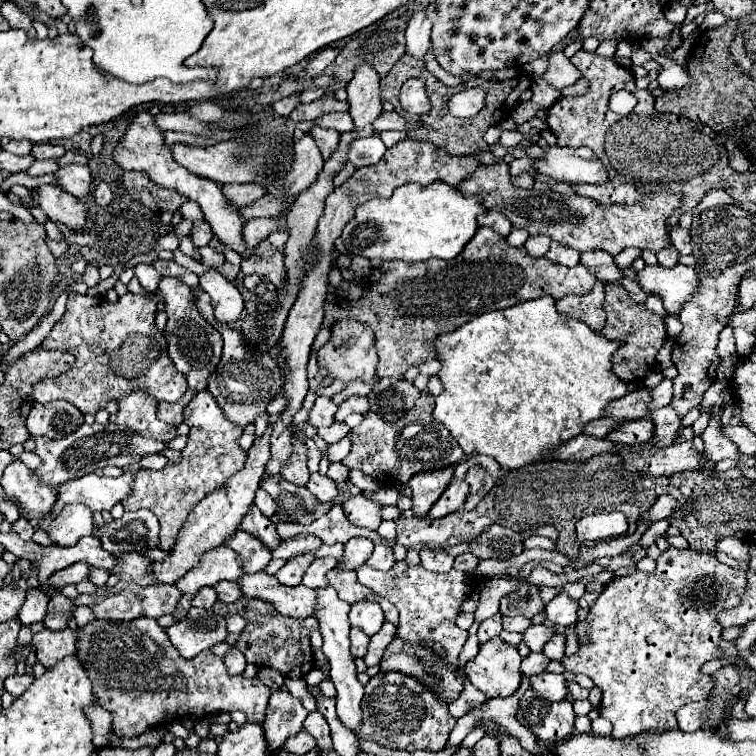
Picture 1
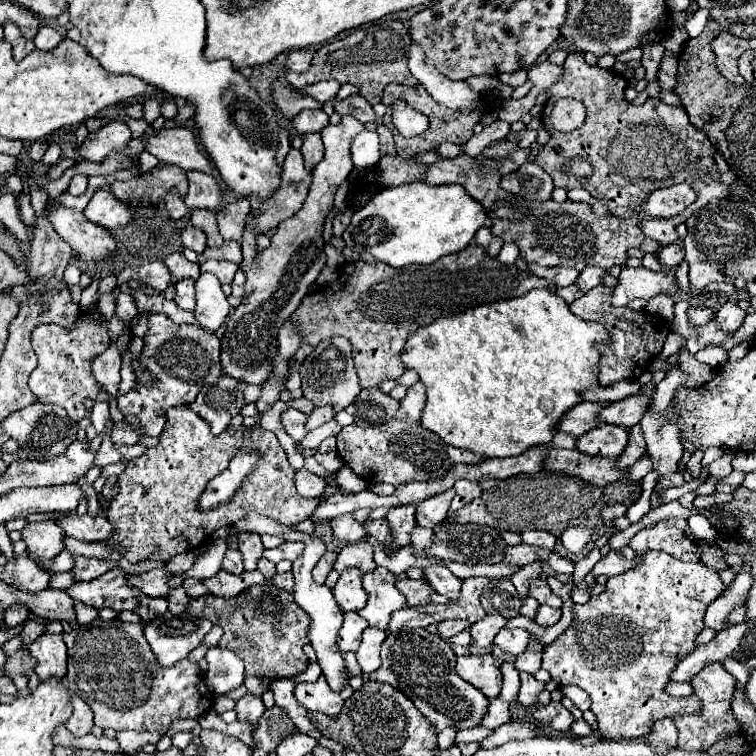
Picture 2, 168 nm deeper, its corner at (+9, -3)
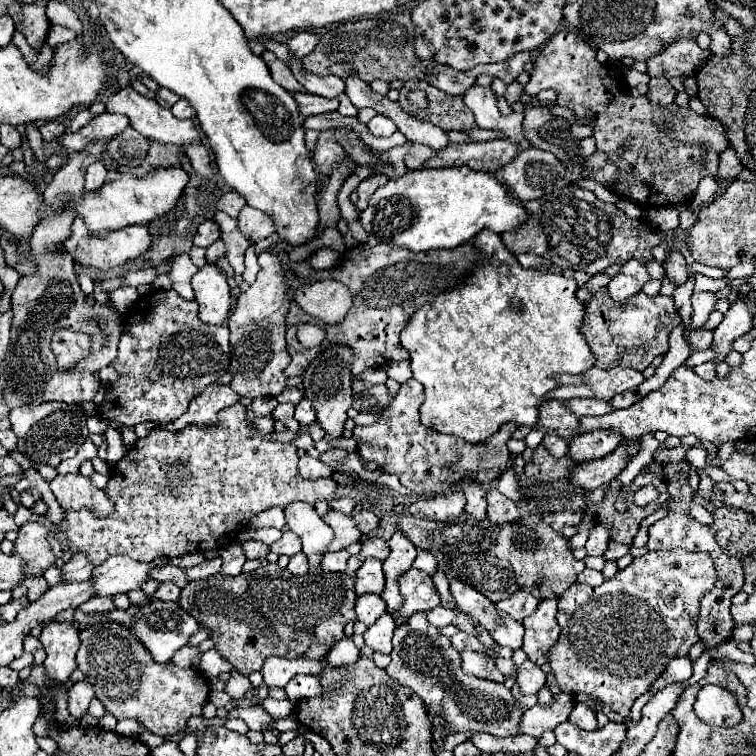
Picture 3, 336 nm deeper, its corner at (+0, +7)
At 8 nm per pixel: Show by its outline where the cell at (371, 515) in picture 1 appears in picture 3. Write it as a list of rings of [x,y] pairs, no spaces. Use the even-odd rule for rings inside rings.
[[[329,510],[323,520],[333,528],[335,532],[335,538],[333,542],[325,548],[325,552],[335,552],[335,550],[341,550],[353,542],[359,542],[361,538],[361,532],[357,530],[357,526],[353,524],[353,518],[343,514],[343,512],[337,512],[337,510]]]

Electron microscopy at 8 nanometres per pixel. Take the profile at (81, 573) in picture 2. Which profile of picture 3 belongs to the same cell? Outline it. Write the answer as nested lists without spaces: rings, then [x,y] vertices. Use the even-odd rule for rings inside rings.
[[[81,554],[73,556],[67,564],[61,566],[63,582],[83,582],[83,580],[89,580],[91,572],[93,572],[93,566]]]

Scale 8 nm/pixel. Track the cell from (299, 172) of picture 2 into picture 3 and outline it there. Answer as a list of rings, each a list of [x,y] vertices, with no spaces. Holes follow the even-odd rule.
[[[251,206],[241,208],[241,214],[237,216],[237,226],[251,244],[273,234],[273,220],[269,220],[265,212],[259,212]]]

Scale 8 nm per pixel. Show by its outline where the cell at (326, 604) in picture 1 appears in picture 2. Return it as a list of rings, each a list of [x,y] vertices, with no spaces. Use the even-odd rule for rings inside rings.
[[[250,512],[246,518],[238,520],[234,524],[234,528],[238,528],[240,532],[244,530],[252,530],[252,532],[258,532],[258,534],[282,534],[286,536],[286,540],[294,540],[294,542],[304,542],[306,548],[304,548],[304,554],[294,562],[292,566],[292,574],[294,574],[294,600],[296,604],[310,616],[310,628],[308,628],[308,638],[310,638],[310,644],[314,646],[316,650],[316,656],[318,656],[318,664],[322,668],[322,674],[328,682],[328,686],[334,690],[334,692],[342,692],[344,686],[348,684],[348,678],[344,676],[344,670],[346,670],[346,664],[344,664],[344,658],[338,650],[338,644],[336,644],[336,636],[338,636],[338,630],[342,628],[342,622],[344,622],[344,614],[342,610],[336,606],[336,600],[332,596],[332,590],[326,588],[324,584],[316,584],[310,570],[314,568],[314,564],[324,556],[326,552],[326,544],[310,534],[304,534],[304,532],[296,532],[292,530],[290,526],[282,526],[274,520],[268,520],[268,516],[264,514],[258,514],[258,512]]]

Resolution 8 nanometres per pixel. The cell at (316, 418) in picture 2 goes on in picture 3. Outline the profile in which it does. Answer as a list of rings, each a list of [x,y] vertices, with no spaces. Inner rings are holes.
[[[303,398],[297,406],[295,406],[295,418],[301,426],[307,426],[311,422],[315,422],[315,412],[313,412],[313,406],[309,404],[307,398]]]

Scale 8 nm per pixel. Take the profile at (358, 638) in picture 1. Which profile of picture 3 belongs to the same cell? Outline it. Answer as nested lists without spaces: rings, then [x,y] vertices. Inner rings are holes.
[[[365,594],[365,596],[359,596],[357,598],[357,606],[355,606],[355,612],[357,612],[357,618],[361,622],[365,622],[367,626],[371,626],[381,614],[385,614],[385,600],[377,594]]]

